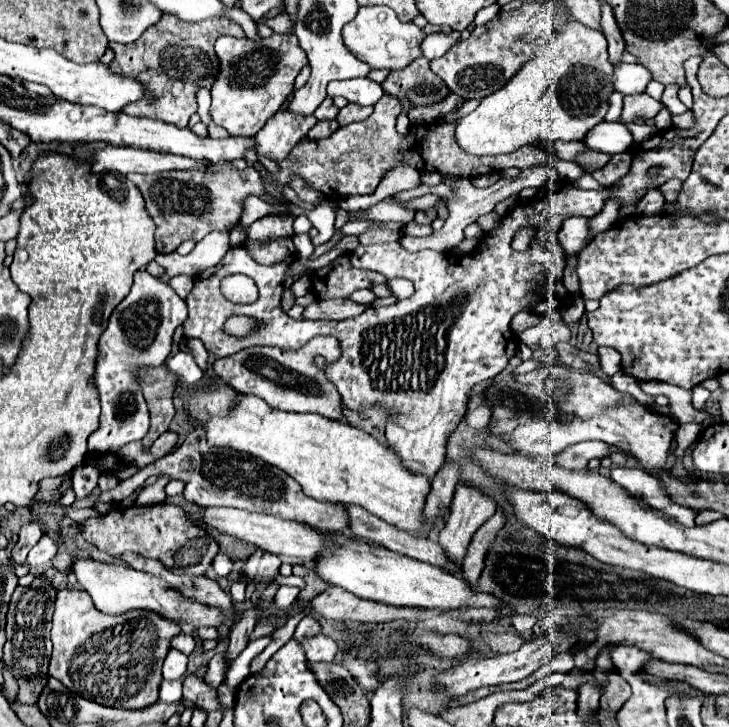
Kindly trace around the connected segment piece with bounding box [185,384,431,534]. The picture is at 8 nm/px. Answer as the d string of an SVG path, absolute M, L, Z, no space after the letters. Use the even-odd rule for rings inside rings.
M211 384L211 386L199 388L195 394L185 396L185 408L187 408L189 416L199 426L207 428L207 440L211 446L247 452L255 458L265 460L267 464L271 464L275 468L281 468L283 472L287 472L291 478L295 478L301 484L303 492L309 498L327 502L327 504L355 504L355 506L361 506L361 508L369 510L371 514L379 516L387 524L397 526L399 530L405 530L411 534L423 532L423 528L427 524L423 508L425 508L425 500L431 492L431 482L427 480L427 476L415 474L409 468L405 468L401 464L401 458L389 446L381 446L371 434L367 434L347 422L325 420L319 414L297 414L297 412L283 412L283 410L271 408L267 402L263 402L255 396L239 394L223 384ZM235 400L239 400L239 402L229 412L229 406Z

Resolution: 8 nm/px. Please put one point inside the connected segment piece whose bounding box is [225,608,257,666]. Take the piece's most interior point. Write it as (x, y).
(239, 636)

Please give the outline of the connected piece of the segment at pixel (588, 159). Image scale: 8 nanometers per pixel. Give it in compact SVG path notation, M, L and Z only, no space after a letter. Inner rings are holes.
M585 148L581 154L577 154L575 162L585 170L585 172L595 172L599 168L603 168L607 162L609 162L609 154L605 152L599 152L599 150L593 150L593 148Z

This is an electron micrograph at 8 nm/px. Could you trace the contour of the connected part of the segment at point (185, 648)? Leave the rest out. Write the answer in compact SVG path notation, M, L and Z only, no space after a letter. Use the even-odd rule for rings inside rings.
M179 632L175 638L171 638L171 648L183 652L183 654L191 654L193 648L195 648L195 640L191 634L185 634L185 632Z

